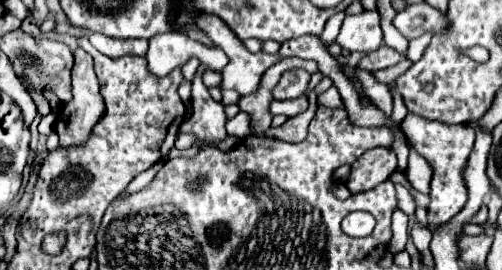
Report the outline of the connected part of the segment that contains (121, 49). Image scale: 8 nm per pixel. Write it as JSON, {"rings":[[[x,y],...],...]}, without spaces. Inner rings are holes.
{"rings":[[[92,34],[90,42],[96,50],[100,50],[102,54],[110,56],[110,58],[118,58],[118,56],[126,56],[126,54],[136,54],[136,56],[144,56],[148,50],[148,40],[118,40],[118,38],[106,38],[102,34]]]}

